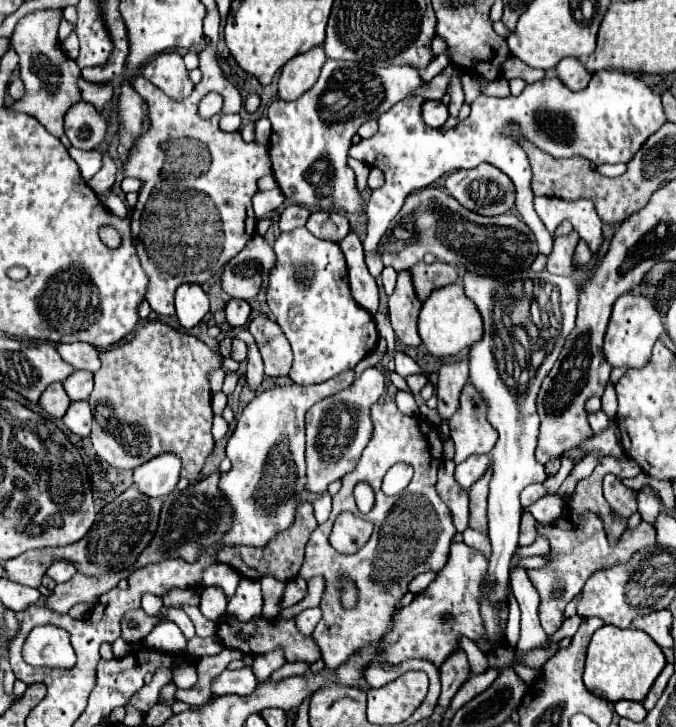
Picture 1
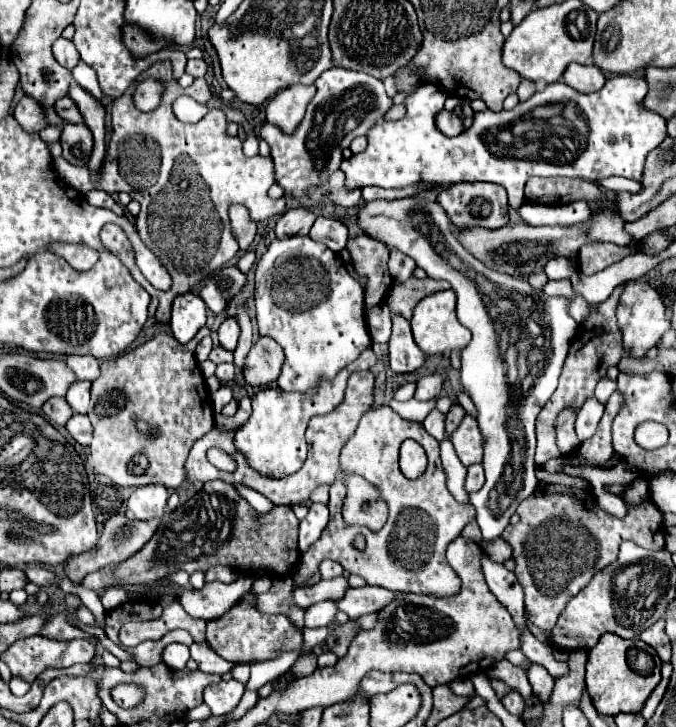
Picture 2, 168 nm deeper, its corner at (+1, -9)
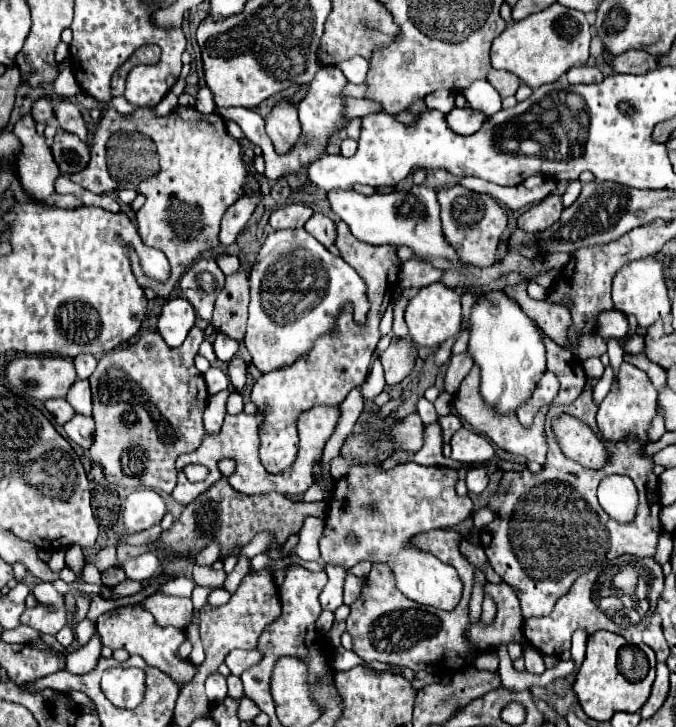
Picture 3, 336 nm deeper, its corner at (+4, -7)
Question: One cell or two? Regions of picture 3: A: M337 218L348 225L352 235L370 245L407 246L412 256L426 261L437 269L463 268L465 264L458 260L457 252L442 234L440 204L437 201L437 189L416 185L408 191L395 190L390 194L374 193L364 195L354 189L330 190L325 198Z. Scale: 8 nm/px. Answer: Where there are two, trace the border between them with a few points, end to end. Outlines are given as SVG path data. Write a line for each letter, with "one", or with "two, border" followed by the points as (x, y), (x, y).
A: one

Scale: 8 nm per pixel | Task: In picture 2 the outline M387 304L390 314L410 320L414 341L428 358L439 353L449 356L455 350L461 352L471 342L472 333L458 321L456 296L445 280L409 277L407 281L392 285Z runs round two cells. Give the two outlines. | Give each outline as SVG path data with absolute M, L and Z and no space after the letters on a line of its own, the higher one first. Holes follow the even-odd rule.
M409 277L407 281L393 284L387 298L390 314L398 314L410 320L417 303L427 295L451 289L451 284L445 280L429 277Z
M451 289L427 295L417 303L410 324L415 343L428 358L439 353L449 356L455 350L461 352L471 342L472 333L457 319L456 296Z

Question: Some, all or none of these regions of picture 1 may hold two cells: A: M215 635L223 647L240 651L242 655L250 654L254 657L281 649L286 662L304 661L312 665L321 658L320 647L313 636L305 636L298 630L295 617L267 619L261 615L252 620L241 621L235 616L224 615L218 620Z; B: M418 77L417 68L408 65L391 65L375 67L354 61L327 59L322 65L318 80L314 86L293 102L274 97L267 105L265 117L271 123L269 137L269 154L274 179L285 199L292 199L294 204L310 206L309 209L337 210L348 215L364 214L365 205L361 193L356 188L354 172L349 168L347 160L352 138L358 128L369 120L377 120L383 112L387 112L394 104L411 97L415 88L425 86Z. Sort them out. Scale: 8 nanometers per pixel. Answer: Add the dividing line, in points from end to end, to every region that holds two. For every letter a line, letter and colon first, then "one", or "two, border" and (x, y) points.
A: one
B: one

